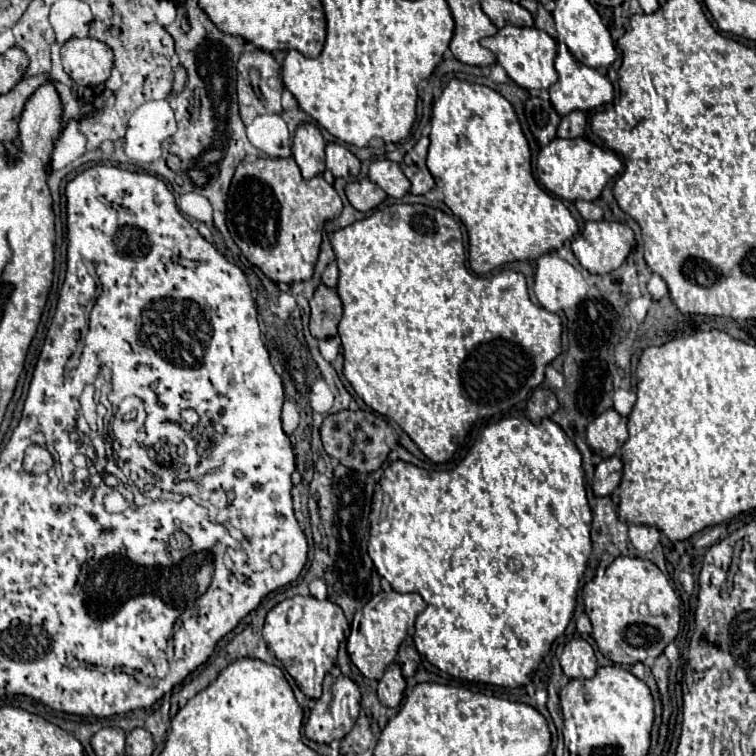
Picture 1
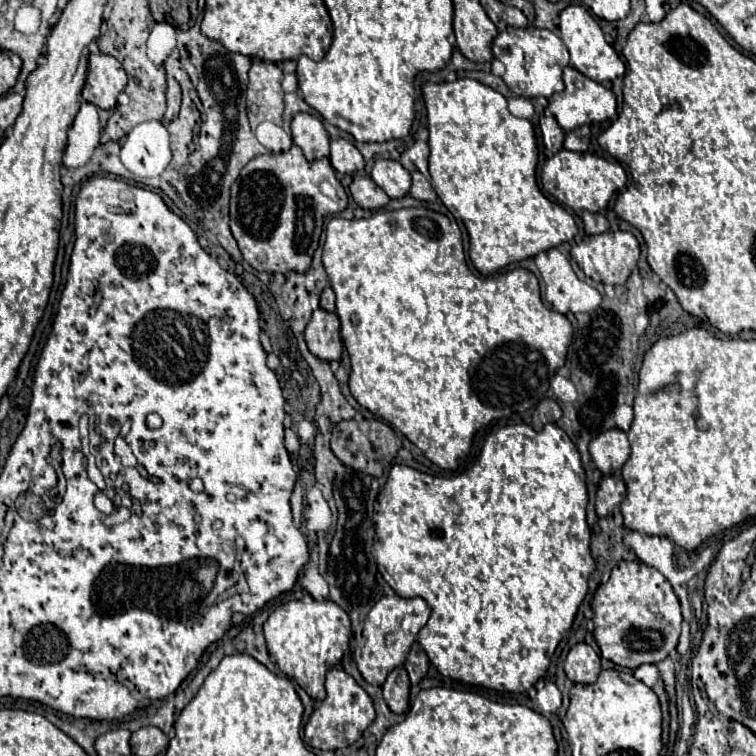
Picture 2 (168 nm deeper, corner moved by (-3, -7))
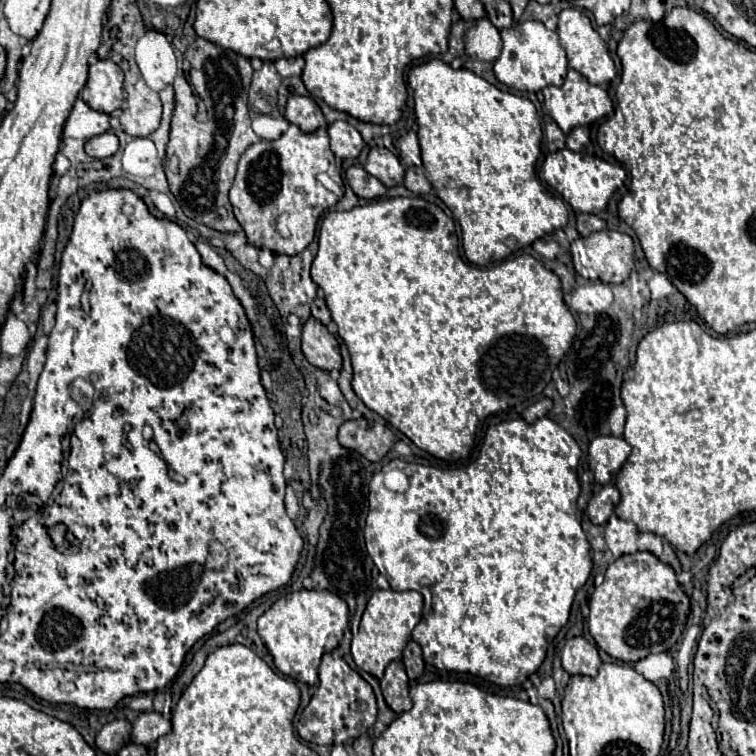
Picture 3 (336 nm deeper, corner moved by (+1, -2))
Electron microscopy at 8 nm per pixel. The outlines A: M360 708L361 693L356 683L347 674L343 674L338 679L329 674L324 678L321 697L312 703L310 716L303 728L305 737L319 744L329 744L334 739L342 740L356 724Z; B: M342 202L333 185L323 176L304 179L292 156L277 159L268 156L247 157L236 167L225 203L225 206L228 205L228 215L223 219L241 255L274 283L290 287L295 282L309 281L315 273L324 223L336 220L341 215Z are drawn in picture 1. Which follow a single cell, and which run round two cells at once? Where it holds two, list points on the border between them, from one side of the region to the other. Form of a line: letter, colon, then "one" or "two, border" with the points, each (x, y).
A: one
B: one

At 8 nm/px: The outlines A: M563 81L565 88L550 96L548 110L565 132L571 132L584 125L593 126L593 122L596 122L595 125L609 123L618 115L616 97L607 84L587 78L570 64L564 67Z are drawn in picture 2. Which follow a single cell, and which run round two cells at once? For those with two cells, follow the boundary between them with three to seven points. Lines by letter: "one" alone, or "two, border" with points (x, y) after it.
A: one

